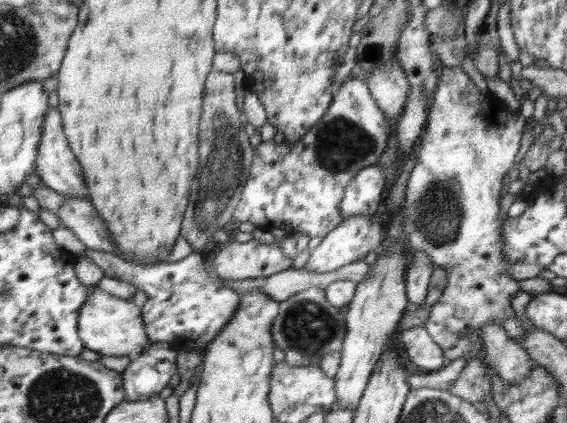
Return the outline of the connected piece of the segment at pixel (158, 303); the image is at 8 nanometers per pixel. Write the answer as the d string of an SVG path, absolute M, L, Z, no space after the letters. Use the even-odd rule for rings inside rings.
M87 248L84 257L103 269L104 276L131 283L146 293L148 299L141 311L149 343L186 345L188 349L206 349L210 341L232 319L241 295L221 284L221 278L203 264L204 254L192 252L173 263L141 264L119 255Z

